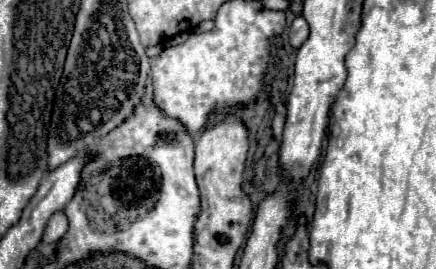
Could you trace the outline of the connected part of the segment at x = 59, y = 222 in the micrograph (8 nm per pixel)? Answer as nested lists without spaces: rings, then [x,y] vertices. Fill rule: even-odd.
[[[58,211],[56,215],[46,223],[42,241],[44,241],[44,243],[56,243],[56,241],[66,233],[66,229],[68,229],[68,219],[66,219],[63,211]]]

